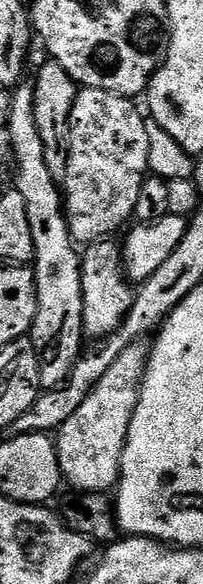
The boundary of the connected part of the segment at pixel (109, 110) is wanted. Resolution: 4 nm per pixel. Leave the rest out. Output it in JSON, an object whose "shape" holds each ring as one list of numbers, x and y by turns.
{"shape":[[79,89,78,99,72,108,72,116,70,117,70,151,68,151,68,168,66,169,66,177,64,179,64,209,66,212,66,223,70,229,70,237,78,244,89,244,92,242,100,242,114,236,114,233,134,218,134,209,136,208,136,200,140,196,140,188,142,187,143,178,147,177,150,161,148,160,148,128,146,127,147,119,142,118,142,114,138,110,134,110,135,103,128,98,121,98,118,94,104,92,103,90]]}

